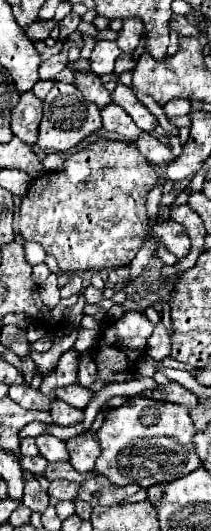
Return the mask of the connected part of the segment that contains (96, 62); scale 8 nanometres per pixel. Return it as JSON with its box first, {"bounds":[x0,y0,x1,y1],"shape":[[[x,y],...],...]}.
{"bounds":[91,41,121,75],"shape":[[[95,41],[93,45],[93,53],[91,53],[91,69],[97,75],[105,75],[105,73],[113,73],[113,63],[115,59],[121,55],[121,49],[115,41]]]}

